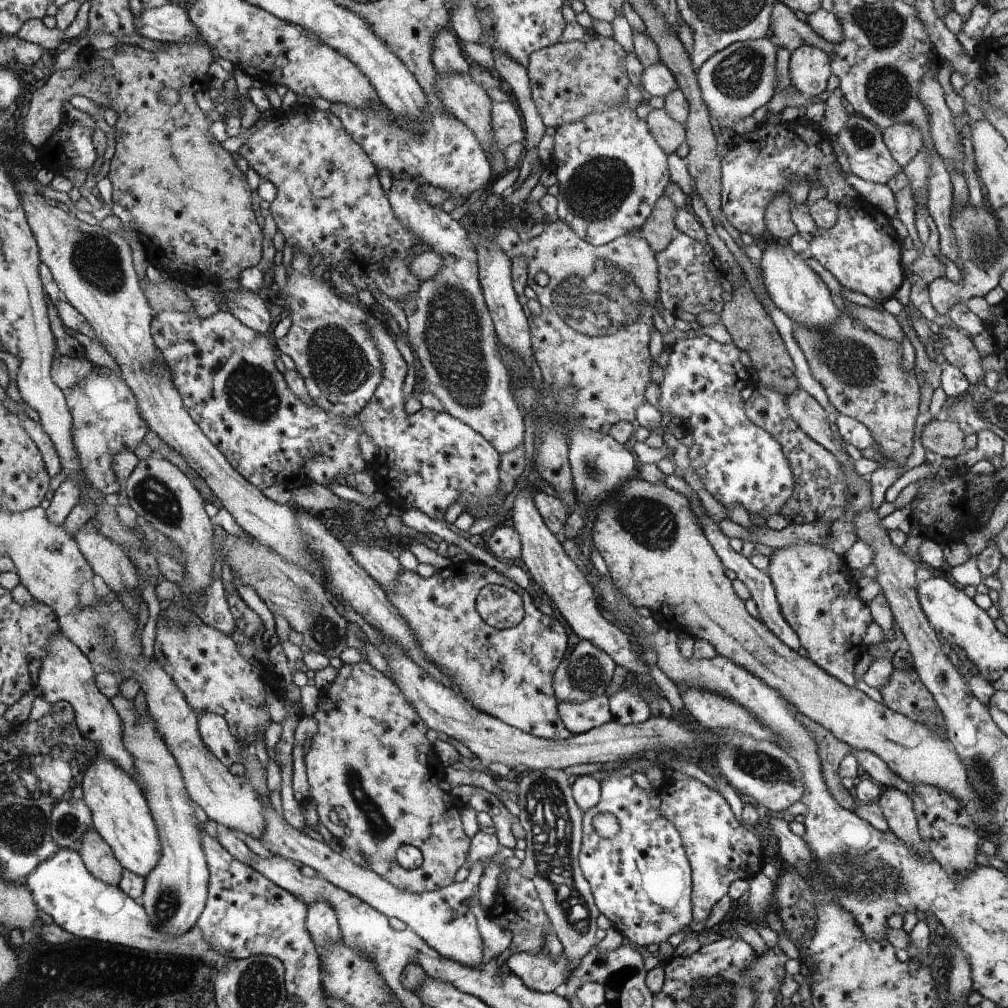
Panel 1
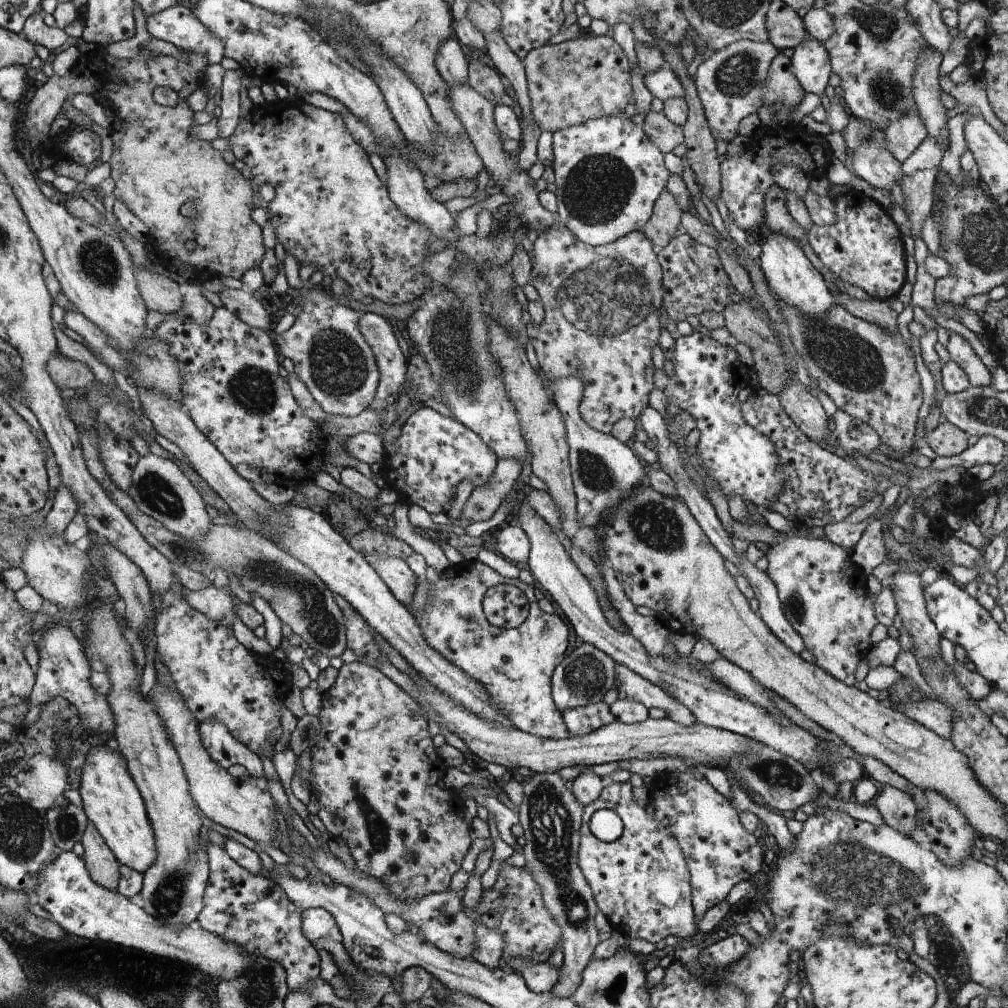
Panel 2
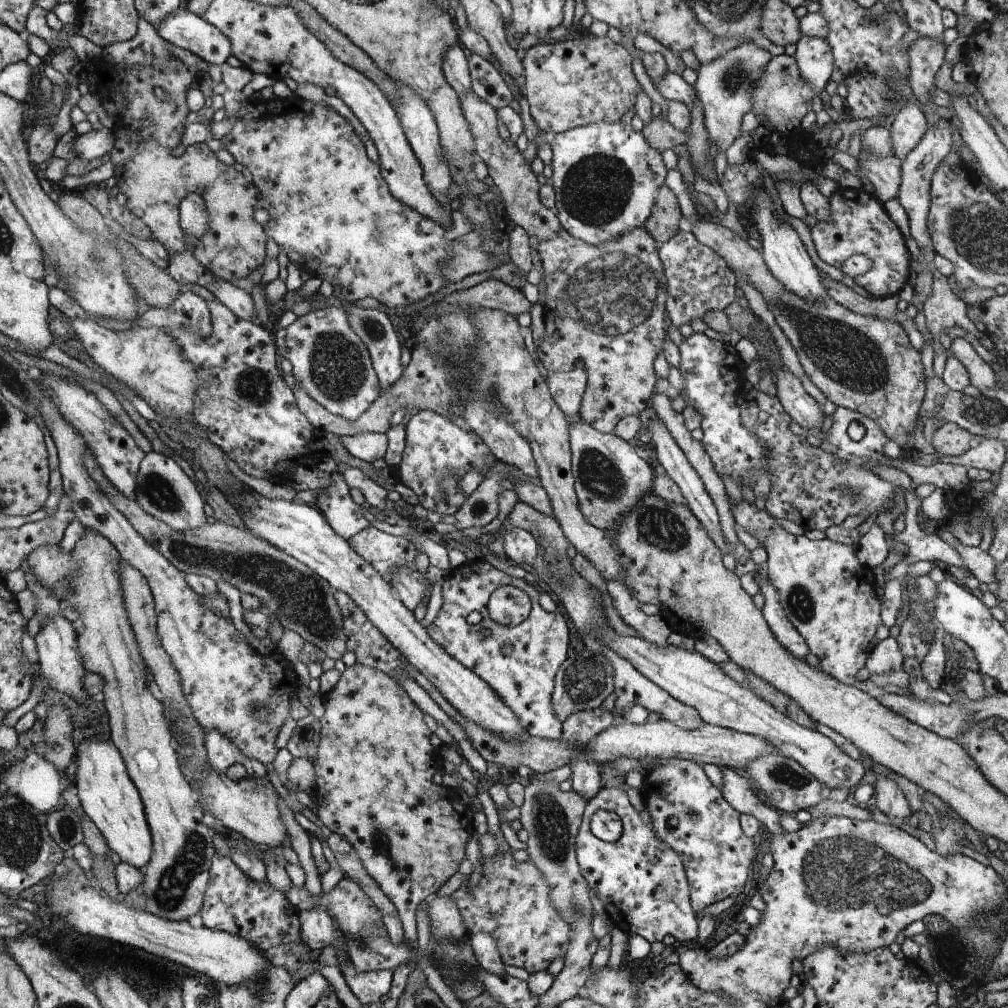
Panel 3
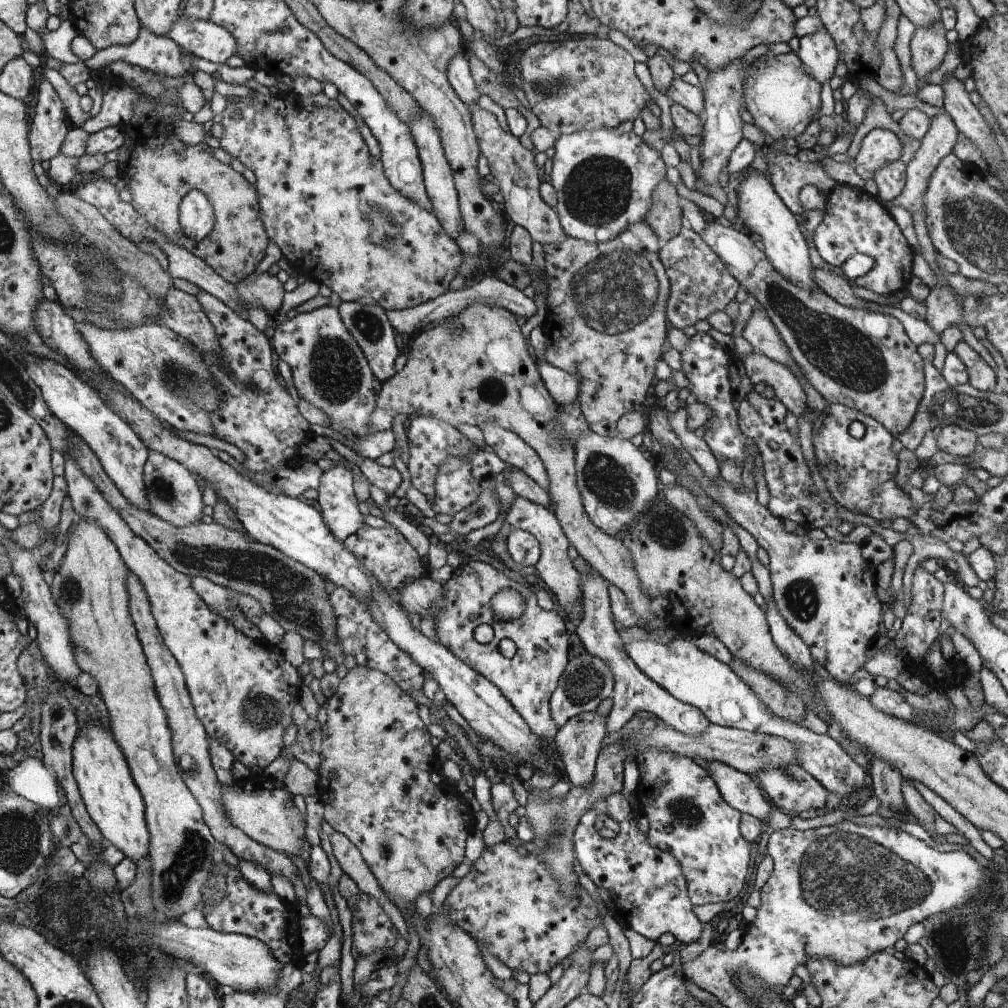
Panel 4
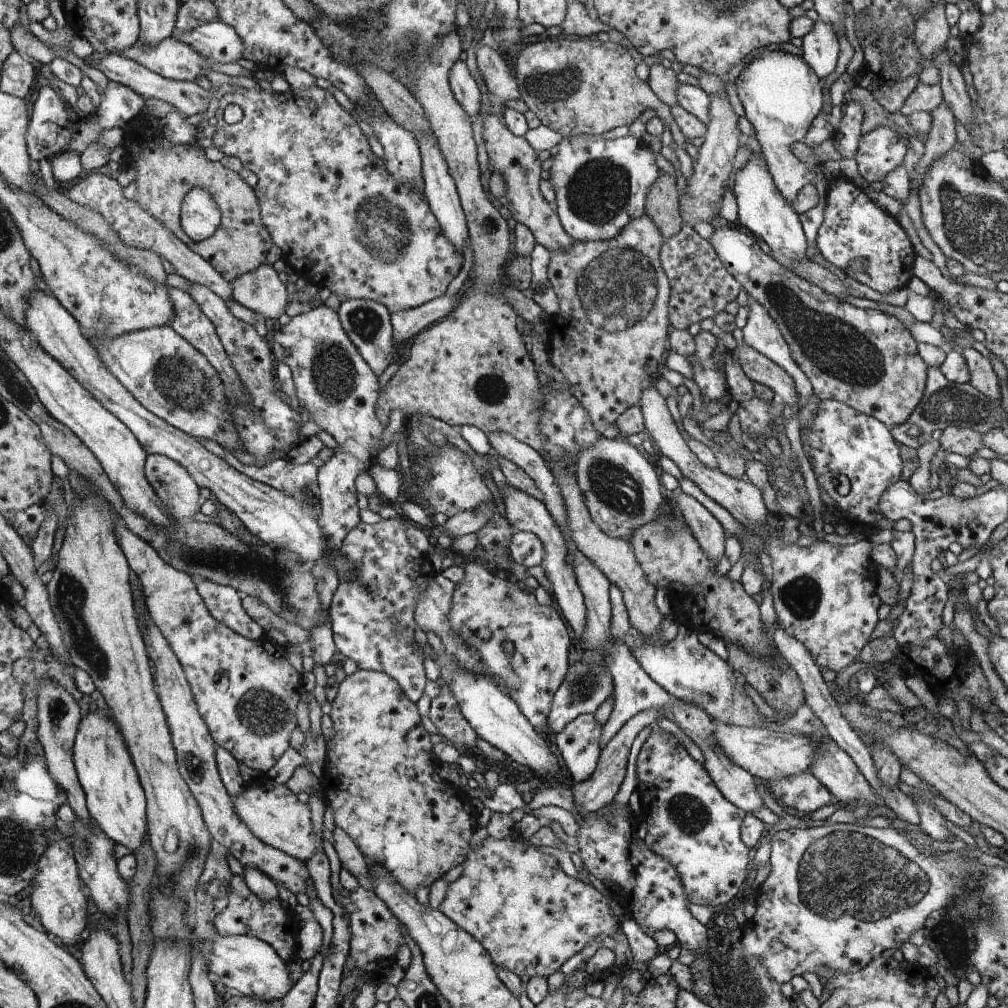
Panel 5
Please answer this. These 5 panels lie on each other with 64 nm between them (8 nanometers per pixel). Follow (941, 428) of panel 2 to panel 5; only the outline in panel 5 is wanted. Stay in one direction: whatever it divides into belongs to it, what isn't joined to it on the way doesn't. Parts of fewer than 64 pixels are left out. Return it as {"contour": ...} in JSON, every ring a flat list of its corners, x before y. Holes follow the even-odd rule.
{"contour":[[948,425,943,429,939,441,941,442,941,448,948,453,955,452,956,454,962,454,962,456,972,456,977,450,984,447,982,433,974,430,971,426]]}

